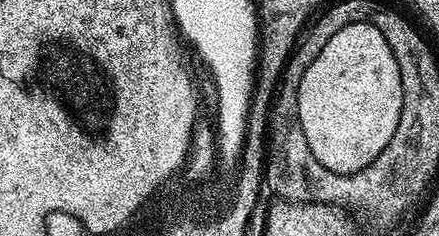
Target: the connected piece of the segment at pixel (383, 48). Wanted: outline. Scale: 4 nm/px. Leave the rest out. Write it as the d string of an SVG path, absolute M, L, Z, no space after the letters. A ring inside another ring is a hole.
M373 24L342 26L342 30L322 46L318 58L307 61L305 68L308 69L300 72L300 82L302 133L306 142L322 156L324 164L338 166L346 175L370 166L370 162L386 150L390 138L394 138L402 114L402 78L398 74L398 62L394 62L394 54L386 38L382 38L382 30Z

